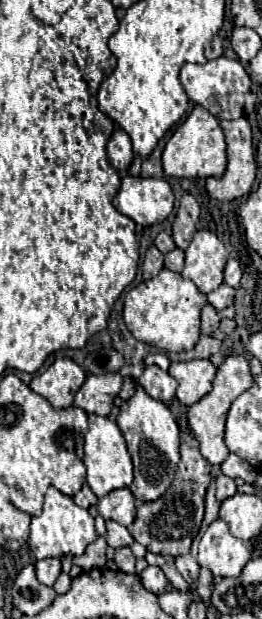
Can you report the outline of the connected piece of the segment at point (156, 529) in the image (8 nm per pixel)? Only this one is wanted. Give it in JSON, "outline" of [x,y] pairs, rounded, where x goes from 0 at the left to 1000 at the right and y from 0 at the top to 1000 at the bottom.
{"outline":[[[729,709],[721,716],[691,716],[691,745],[683,745],[683,758],[668,767],[668,777],[653,784],[653,790],[607,803],[607,809],[576,809],[576,813],[523,813],[523,835],[515,842],[485,851],[492,861],[508,864],[515,874],[531,874],[569,893],[599,893],[599,897],[706,897],[729,887],[729,874],[752,864],[760,851],[767,851],[767,838],[775,838],[775,793],[790,793],[790,784],[805,777],[805,751],[790,748],[790,742],[760,732],[760,716],[744,709]]]}

